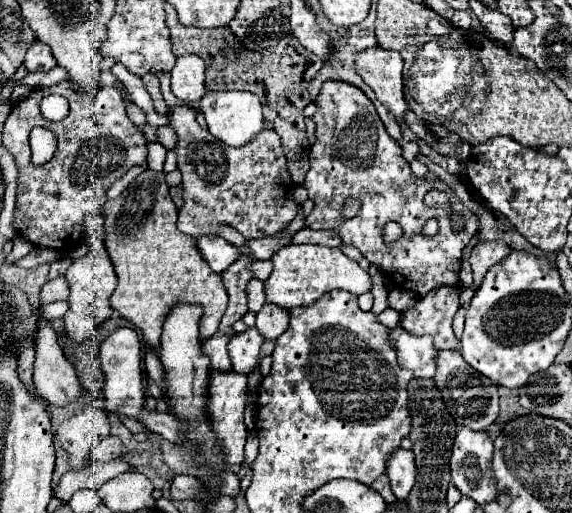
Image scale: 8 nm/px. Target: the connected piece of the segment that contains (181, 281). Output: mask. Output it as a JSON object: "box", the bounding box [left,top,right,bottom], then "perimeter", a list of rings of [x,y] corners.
{"box":[101,171,227,347],"perimeter":[[[143,171],[117,199],[101,207],[105,217],[105,247],[113,261],[119,285],[111,295],[111,307],[117,315],[129,319],[141,329],[145,343],[159,347],[165,315],[177,301],[199,303],[205,309],[201,317],[201,339],[217,333],[227,309],[227,291],[221,275],[207,267],[197,249],[197,239],[177,229],[177,207],[169,197],[165,173]]]}

